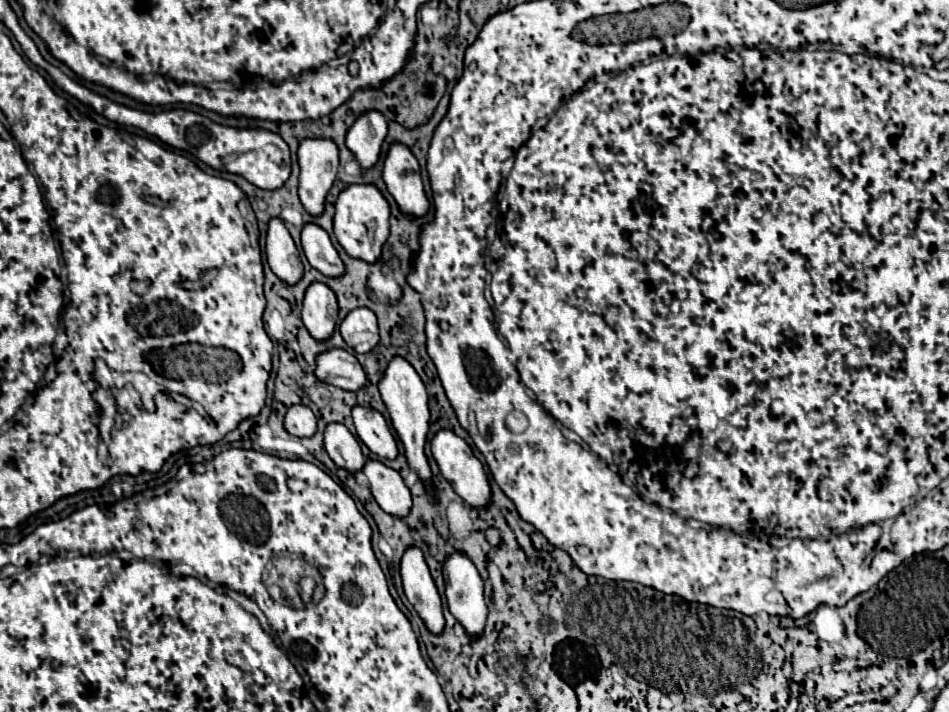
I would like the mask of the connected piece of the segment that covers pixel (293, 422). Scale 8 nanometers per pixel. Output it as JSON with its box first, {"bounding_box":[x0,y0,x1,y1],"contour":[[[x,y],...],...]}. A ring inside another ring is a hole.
{"bounding_box":[284,405,318,439],"contour":[[[294,405],[286,413],[284,427],[286,427],[286,431],[290,435],[304,439],[304,437],[312,437],[316,433],[318,421],[316,421],[316,415],[312,413],[310,407],[306,407],[306,405]]]}

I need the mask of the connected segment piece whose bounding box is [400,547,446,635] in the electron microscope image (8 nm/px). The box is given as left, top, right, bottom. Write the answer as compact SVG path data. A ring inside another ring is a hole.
M410 547L402 557L402 585L406 597L422 617L426 629L434 635L442 633L446 619L442 615L442 599L430 577L424 553L418 547Z

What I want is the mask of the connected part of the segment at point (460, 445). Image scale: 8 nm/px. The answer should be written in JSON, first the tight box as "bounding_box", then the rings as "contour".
{"bounding_box":[430,431,490,507],"contour":[[[438,431],[430,445],[432,445],[432,455],[434,455],[436,463],[444,475],[444,479],[452,485],[452,489],[470,507],[486,507],[486,503],[490,503],[490,483],[488,483],[488,477],[484,473],[482,463],[474,457],[470,445],[452,431]]]}

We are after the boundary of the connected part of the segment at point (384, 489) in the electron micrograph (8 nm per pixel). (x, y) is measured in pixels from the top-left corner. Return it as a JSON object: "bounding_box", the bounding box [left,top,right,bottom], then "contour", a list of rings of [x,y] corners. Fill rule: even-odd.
{"bounding_box":[364,461,412,517],"contour":[[[368,461],[364,475],[370,479],[372,495],[376,503],[392,517],[406,517],[412,509],[412,497],[398,471],[386,467],[380,461]]]}

